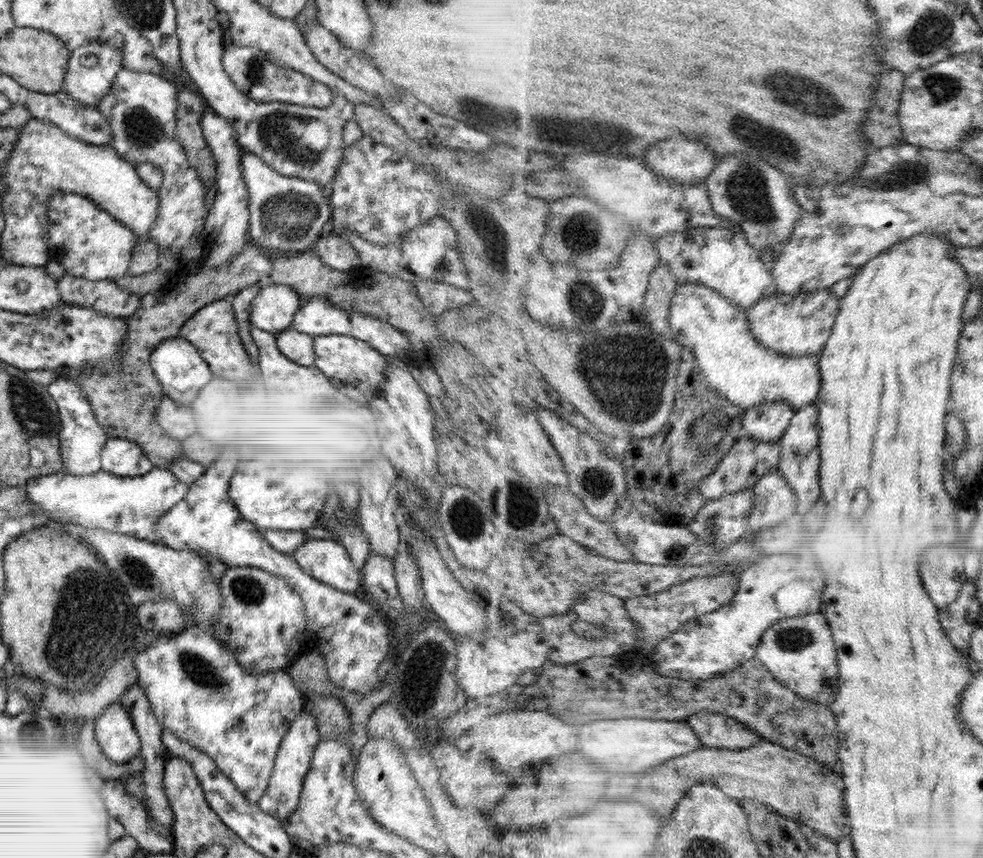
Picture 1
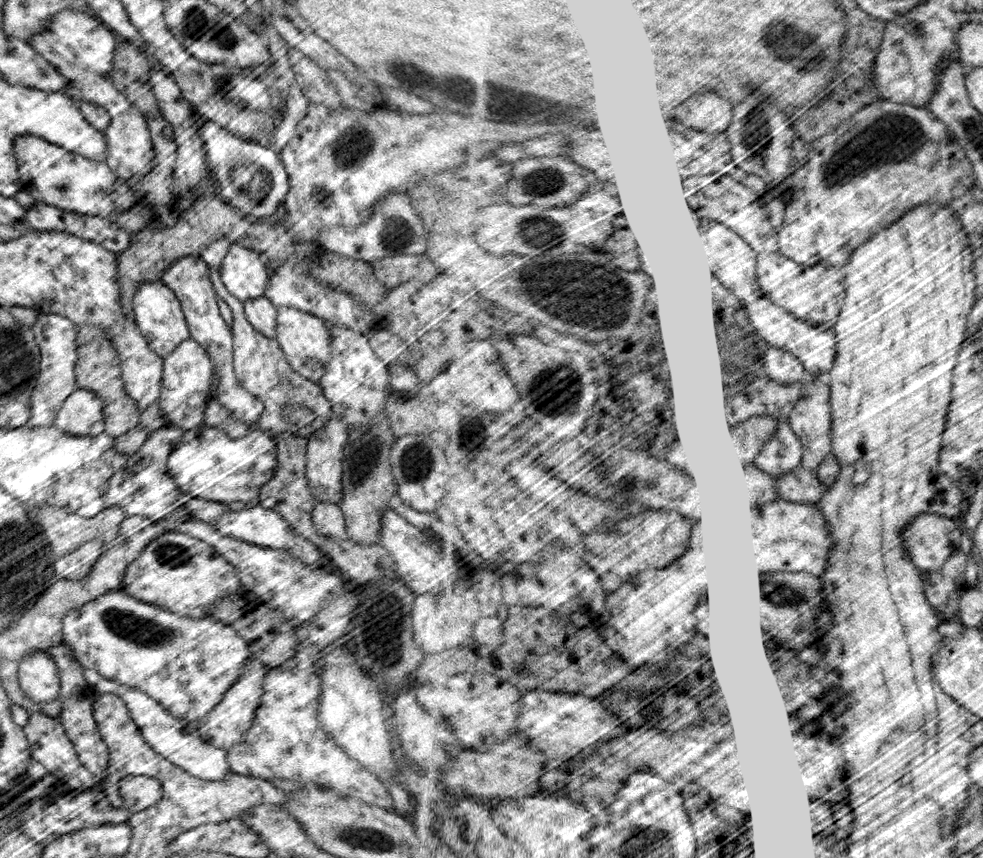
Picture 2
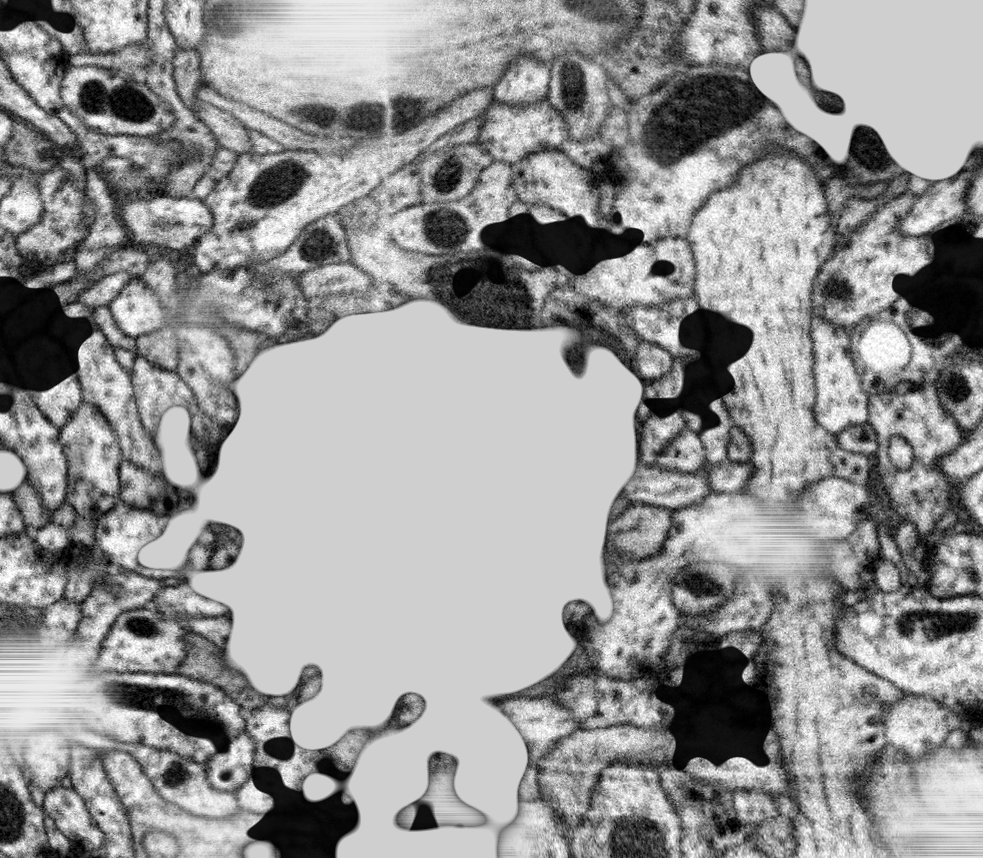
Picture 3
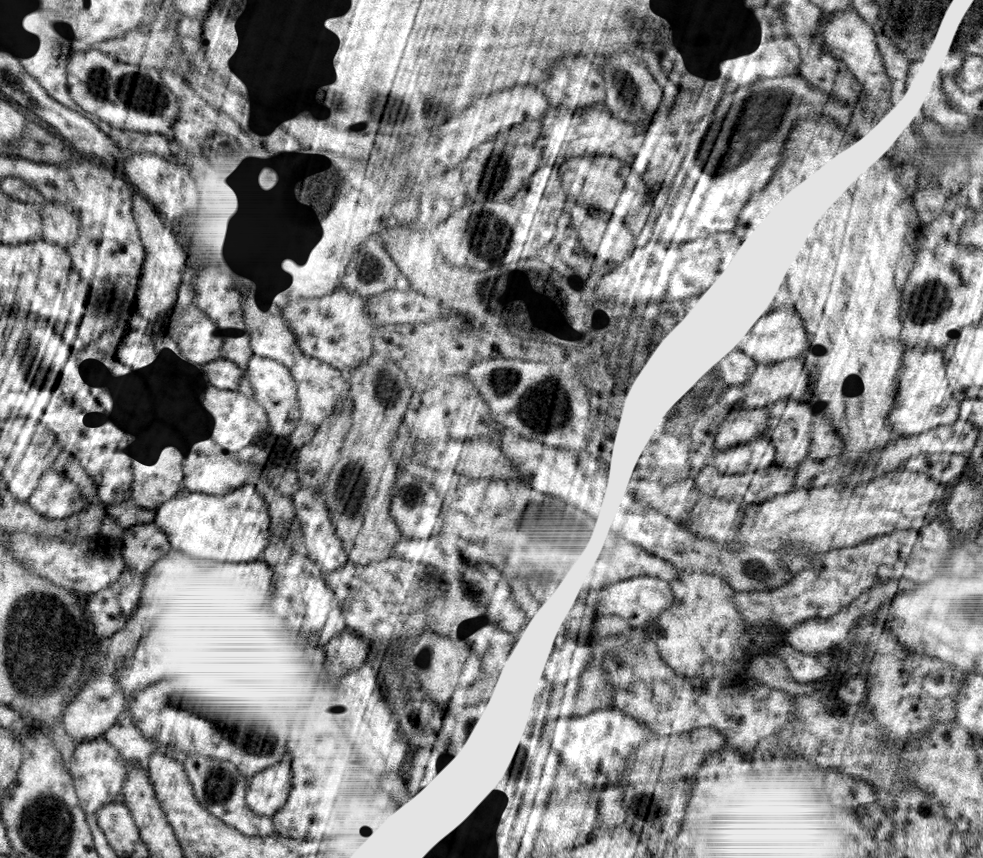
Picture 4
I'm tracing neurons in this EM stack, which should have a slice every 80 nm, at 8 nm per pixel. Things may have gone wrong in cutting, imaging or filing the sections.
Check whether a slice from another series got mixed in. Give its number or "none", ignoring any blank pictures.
none

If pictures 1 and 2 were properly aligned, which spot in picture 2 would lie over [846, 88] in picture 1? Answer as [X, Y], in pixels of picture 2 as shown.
[832, 38]

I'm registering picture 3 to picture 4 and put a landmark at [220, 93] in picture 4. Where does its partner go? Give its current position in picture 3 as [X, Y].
[204, 106]

